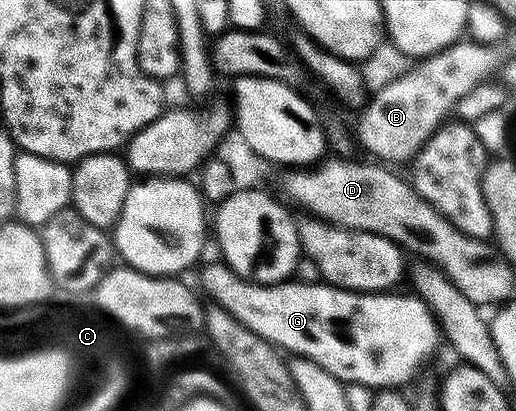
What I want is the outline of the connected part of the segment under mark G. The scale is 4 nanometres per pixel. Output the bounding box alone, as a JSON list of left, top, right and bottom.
[201,261,439,389]

